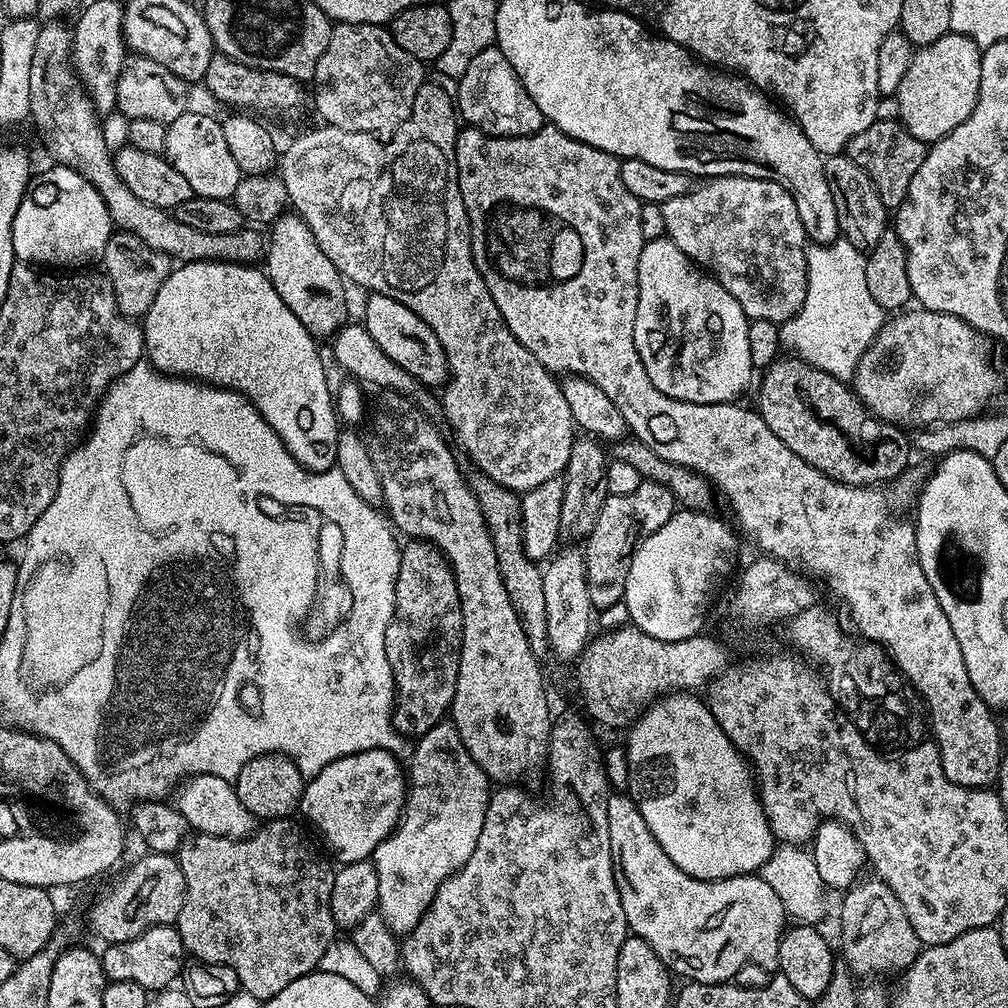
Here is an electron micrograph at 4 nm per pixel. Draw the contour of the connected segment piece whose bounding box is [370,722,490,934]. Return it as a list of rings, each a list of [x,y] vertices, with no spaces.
[[[451,722],[435,724],[426,735],[417,739],[410,763],[412,765],[406,768],[406,795],[400,822],[372,851],[370,857],[378,874],[378,913],[395,934],[407,934],[414,930],[414,926],[418,926],[438,886],[442,886],[442,882],[446,882],[446,878],[450,878],[468,861],[470,854],[474,854],[474,846],[478,846],[478,834],[482,834],[482,822],[486,822],[486,806],[490,795],[488,776],[482,766],[470,758],[470,750],[466,750],[455,724]]]

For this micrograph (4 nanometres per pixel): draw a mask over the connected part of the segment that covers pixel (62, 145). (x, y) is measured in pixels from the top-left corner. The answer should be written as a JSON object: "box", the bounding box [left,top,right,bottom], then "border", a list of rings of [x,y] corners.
{"box":[30,19,266,264],"border":[[[49,19],[41,27],[38,34],[38,43],[34,45],[34,58],[30,61],[30,117],[31,123],[36,123],[36,128],[40,131],[40,136],[44,139],[44,144],[48,147],[48,152],[53,156],[56,164],[64,164],[70,170],[82,174],[98,194],[102,194],[102,202],[106,202],[106,210],[110,210],[110,218],[113,225],[119,231],[129,232],[138,238],[146,246],[166,254],[176,262],[191,262],[194,260],[225,260],[231,264],[251,264],[257,263],[256,259],[263,257],[266,252],[266,240],[263,235],[259,236],[257,229],[252,226],[240,228],[234,234],[205,234],[203,230],[194,230],[191,226],[186,226],[178,222],[171,211],[150,206],[150,202],[142,202],[118,178],[116,163],[113,153],[109,152],[104,141],[104,130],[101,117],[96,111],[96,106],[84,91],[83,84],[76,76],[76,70],[72,66],[72,31],[71,27],[64,25],[59,19]]]}

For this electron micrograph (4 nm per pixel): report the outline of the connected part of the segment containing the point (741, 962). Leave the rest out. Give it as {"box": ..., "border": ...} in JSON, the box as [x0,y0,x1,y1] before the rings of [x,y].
{"box":[606,794,790,984],"border":[[[627,794],[609,795],[606,823],[610,829],[610,854],[628,931],[631,935],[646,938],[654,954],[658,954],[677,977],[685,976],[683,979],[693,984],[722,984],[739,977],[736,975],[747,964],[772,969],[779,965],[778,946],[790,917],[784,911],[782,898],[774,892],[774,886],[762,882],[758,874],[725,880],[699,880],[678,870],[678,866],[670,862],[666,850],[658,846],[658,838],[650,834],[646,818],[642,818],[638,806]]]}

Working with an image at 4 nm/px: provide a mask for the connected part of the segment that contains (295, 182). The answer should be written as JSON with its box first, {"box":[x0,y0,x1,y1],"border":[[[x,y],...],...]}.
{"box":[278,84,574,494],"border":[[[424,84],[416,93],[412,92],[410,96],[410,107],[412,109],[406,112],[402,126],[398,126],[398,130],[392,135],[391,140],[383,141],[380,148],[364,148],[366,138],[360,132],[351,132],[350,130],[342,130],[331,126],[319,126],[320,128],[312,128],[309,132],[304,132],[301,136],[296,136],[288,144],[288,149],[281,151],[278,156],[278,175],[282,183],[286,186],[286,194],[288,195],[288,203],[294,209],[295,215],[301,216],[306,222],[306,226],[310,226],[310,230],[314,234],[314,238],[318,242],[320,249],[326,254],[326,258],[330,258],[330,262],[334,262],[334,266],[340,271],[340,275],[344,277],[349,285],[357,284],[360,288],[368,288],[369,293],[381,292],[390,298],[394,298],[398,302],[402,302],[402,306],[410,306],[410,310],[414,310],[414,314],[418,314],[418,318],[422,318],[422,322],[426,322],[426,326],[430,326],[430,330],[434,330],[434,334],[438,334],[438,342],[442,342],[442,350],[448,359],[448,382],[443,385],[444,400],[442,396],[442,416],[448,419],[448,424],[452,427],[452,432],[456,435],[456,440],[460,443],[460,448],[476,463],[475,471],[482,476],[489,476],[494,482],[498,482],[503,488],[508,488],[517,494],[523,494],[534,490],[534,486],[542,486],[542,482],[557,479],[563,473],[568,459],[570,458],[570,446],[574,439],[574,425],[572,423],[572,415],[570,414],[570,406],[566,403],[566,394],[564,393],[561,381],[557,379],[553,373],[542,366],[542,362],[538,362],[538,358],[534,358],[534,354],[530,354],[530,350],[526,350],[526,346],[522,346],[522,342],[518,342],[518,338],[514,338],[514,334],[510,334],[510,330],[506,326],[506,322],[502,318],[502,314],[498,310],[498,306],[494,302],[494,298],[490,298],[490,290],[486,286],[486,282],[478,274],[478,266],[474,266],[474,258],[472,257],[472,235],[470,234],[470,222],[466,214],[466,206],[460,197],[460,187],[458,186],[458,174],[456,173],[456,134],[458,131],[458,109],[454,103],[453,97],[440,84]]]}

